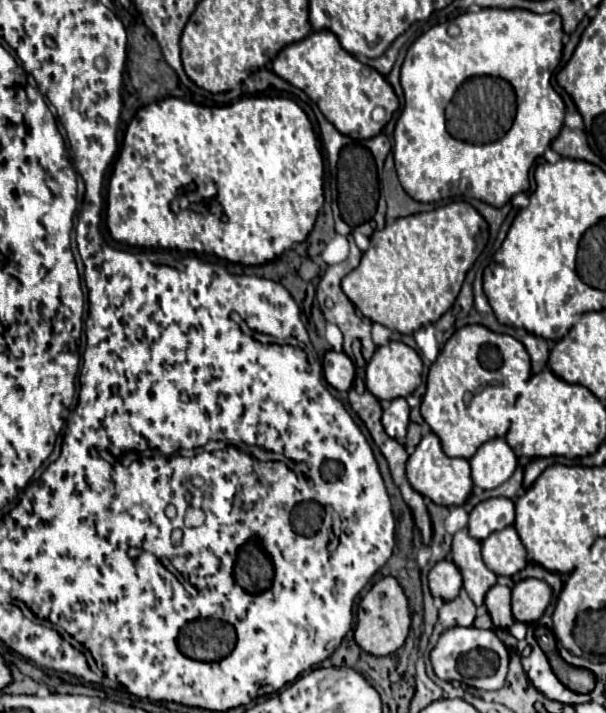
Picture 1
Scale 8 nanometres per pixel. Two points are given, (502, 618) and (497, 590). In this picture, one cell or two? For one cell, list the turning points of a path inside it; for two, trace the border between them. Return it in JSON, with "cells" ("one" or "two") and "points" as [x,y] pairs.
{"cells":"one","points":[[501,604]]}

